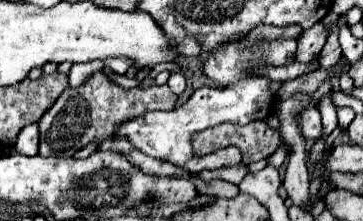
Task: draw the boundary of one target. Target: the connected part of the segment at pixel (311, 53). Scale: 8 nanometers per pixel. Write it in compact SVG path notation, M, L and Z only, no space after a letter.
M321 22L313 27L304 30L298 38L298 47L296 51L296 61L300 63L309 63L316 58L327 40L327 30Z

